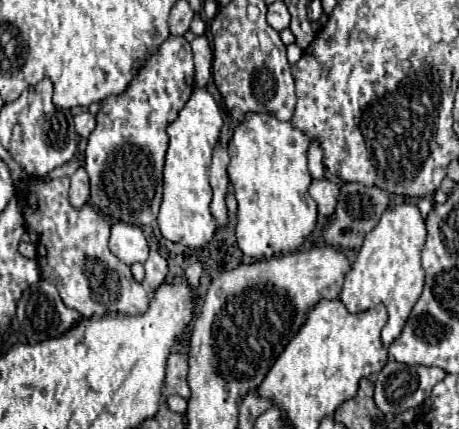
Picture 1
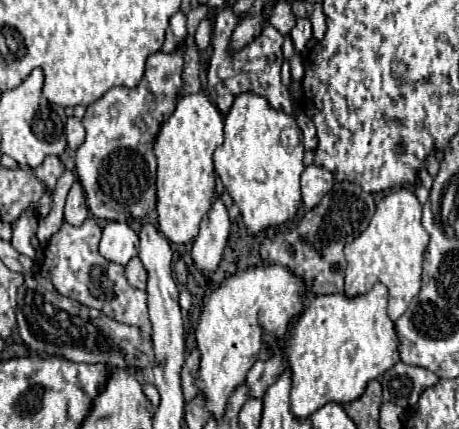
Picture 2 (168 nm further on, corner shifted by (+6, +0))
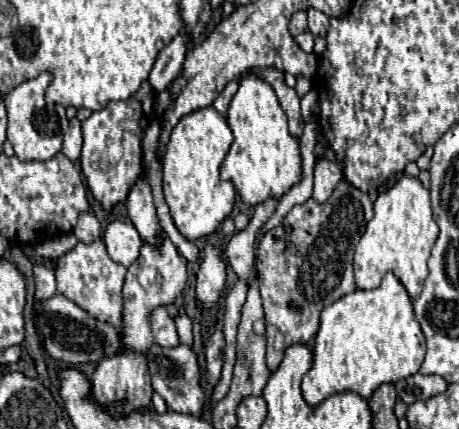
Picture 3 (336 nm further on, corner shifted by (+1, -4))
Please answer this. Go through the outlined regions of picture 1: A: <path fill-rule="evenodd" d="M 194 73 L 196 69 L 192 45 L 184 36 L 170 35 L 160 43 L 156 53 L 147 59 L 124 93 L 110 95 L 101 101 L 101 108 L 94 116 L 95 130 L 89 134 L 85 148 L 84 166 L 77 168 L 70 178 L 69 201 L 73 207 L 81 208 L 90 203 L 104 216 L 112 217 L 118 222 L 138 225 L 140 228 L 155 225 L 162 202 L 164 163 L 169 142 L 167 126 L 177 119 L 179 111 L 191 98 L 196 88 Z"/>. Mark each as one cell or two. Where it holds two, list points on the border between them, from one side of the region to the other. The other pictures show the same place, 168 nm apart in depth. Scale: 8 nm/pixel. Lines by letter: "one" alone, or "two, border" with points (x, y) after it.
A: two, border (84, 166), (83, 168), (89, 179), (89, 202)

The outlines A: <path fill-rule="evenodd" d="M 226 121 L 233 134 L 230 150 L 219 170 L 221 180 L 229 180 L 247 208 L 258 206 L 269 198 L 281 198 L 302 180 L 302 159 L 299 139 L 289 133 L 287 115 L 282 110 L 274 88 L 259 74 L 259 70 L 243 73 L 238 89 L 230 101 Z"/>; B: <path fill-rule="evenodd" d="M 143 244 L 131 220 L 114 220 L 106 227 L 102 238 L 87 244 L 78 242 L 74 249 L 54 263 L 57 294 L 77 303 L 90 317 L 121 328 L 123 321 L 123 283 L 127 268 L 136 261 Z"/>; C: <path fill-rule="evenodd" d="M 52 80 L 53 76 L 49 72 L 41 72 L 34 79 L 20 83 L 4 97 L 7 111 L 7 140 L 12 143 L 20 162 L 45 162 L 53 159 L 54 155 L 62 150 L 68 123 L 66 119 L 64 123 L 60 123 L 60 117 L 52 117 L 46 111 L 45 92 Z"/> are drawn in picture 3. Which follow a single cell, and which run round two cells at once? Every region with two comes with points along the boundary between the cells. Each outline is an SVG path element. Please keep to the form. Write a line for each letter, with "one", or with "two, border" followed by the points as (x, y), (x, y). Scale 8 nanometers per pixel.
A: one
B: two, border (102, 238), (107, 254), (115, 262), (119, 262), (127, 267)
C: one

